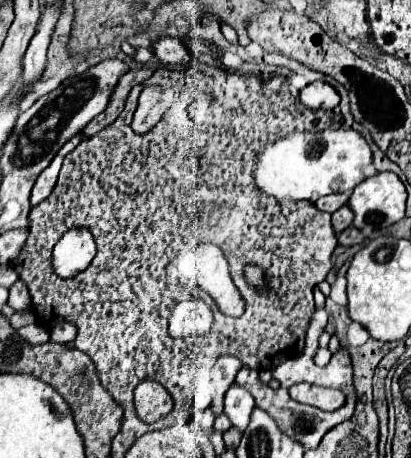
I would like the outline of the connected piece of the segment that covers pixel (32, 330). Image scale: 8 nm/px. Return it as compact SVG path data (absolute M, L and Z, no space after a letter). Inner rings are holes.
M31 323L31 325L21 327L17 333L19 333L25 341L29 341L29 343L33 343L33 345L37 345L37 343L47 343L47 341L49 341L47 329L43 329L43 327L37 325L37 323Z

